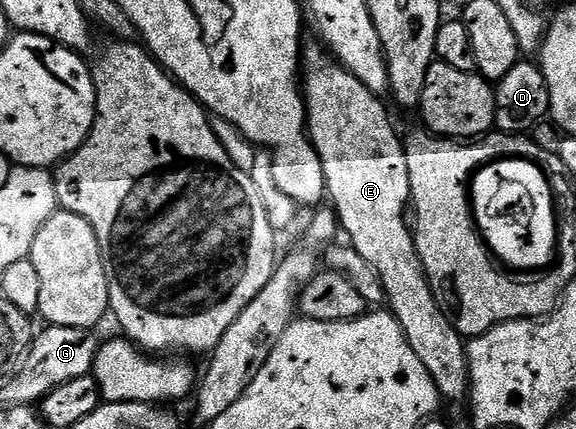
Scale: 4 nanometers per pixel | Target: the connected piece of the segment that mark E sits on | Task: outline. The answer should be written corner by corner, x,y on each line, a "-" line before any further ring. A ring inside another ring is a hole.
306,44
303,49
307,136
321,160
325,192
328,200
333,200
331,208
337,215
340,232
349,236
346,237
348,244
359,251
359,255
363,255
363,259
367,259
367,263
371,263
371,267
375,267
375,271
379,273
388,312
392,313
399,327
403,327
403,335
407,343
411,343
411,351
415,351
415,355
419,355
419,360
423,362
423,367
427,367
427,375
431,375
442,402
446,406
464,406
469,400
467,341
447,319
445,310
435,299
423,263
419,259
414,230
405,226
405,208
408,210
411,205
405,145
393,130
393,121
381,102
382,98
372,93
354,73
334,60
320,44
317,45

